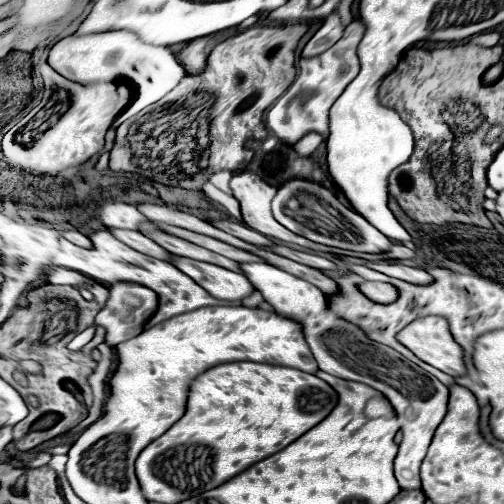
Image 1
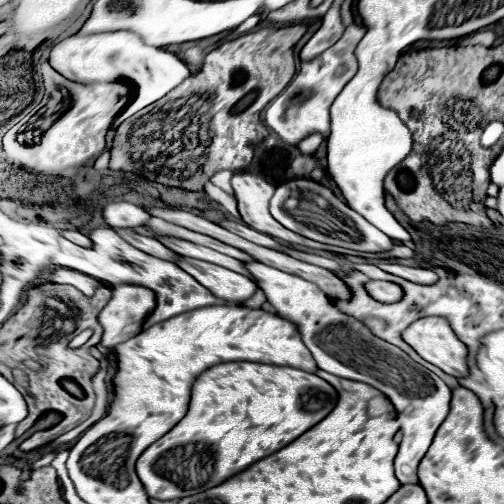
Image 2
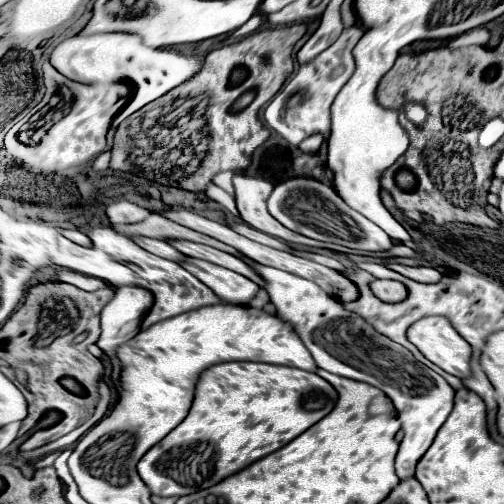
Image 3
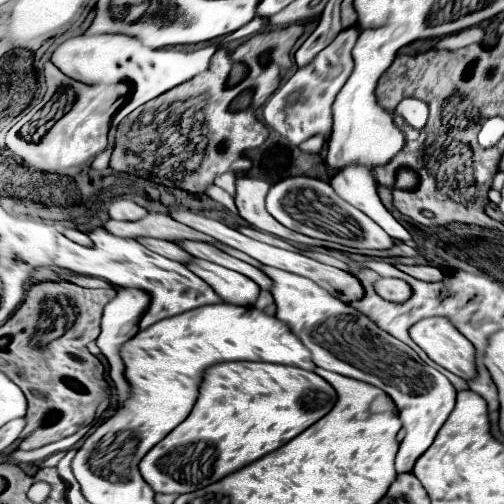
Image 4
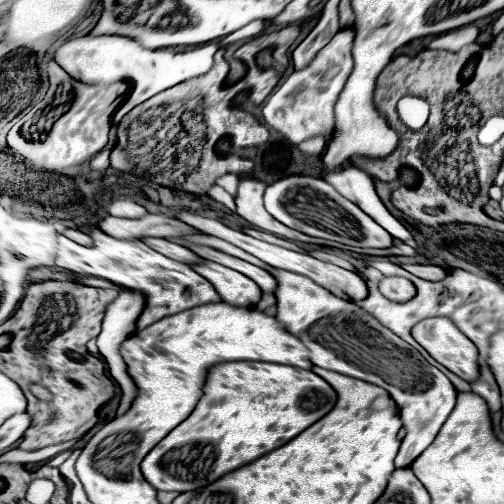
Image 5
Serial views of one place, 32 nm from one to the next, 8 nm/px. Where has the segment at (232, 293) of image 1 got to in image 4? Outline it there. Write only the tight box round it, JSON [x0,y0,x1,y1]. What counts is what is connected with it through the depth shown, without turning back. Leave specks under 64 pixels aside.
[186,260,260,306]

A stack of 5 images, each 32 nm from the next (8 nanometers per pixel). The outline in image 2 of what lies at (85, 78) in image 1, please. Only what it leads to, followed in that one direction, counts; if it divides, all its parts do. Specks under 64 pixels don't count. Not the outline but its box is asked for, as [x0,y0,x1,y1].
[50,32,192,114]

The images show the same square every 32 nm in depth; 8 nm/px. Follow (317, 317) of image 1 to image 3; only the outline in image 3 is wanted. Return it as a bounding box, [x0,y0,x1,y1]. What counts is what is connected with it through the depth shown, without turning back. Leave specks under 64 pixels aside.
[252,264,456,478]

